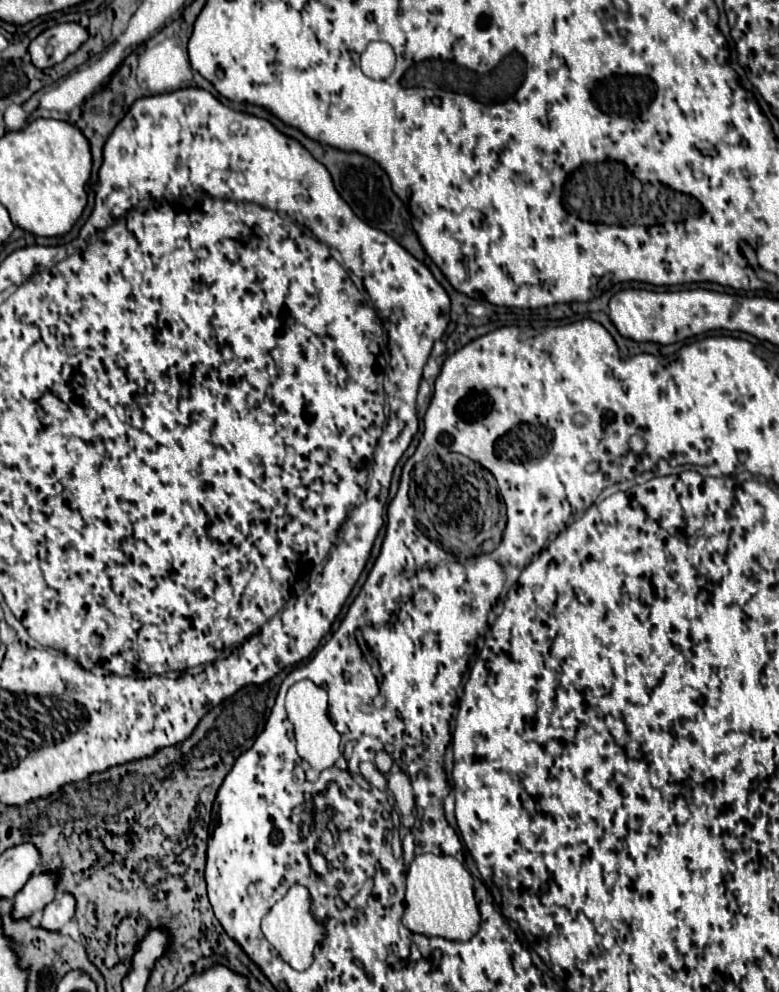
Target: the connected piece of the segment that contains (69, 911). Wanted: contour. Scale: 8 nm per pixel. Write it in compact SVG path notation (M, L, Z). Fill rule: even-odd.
M61 892L59 896L55 896L55 900L51 904L45 906L43 918L39 924L43 924L43 928L47 928L47 930L61 930L73 914L75 914L73 894Z

